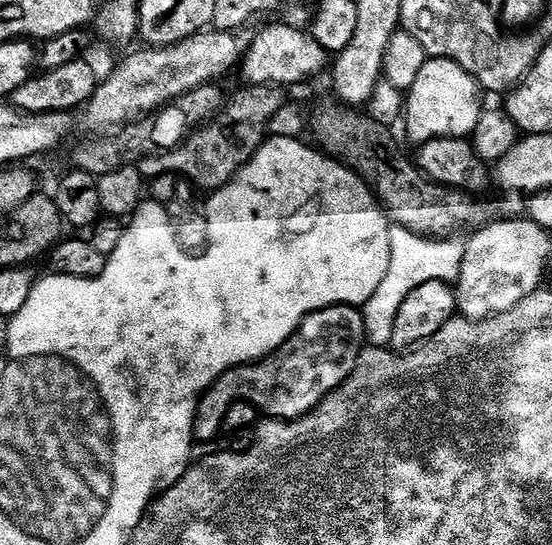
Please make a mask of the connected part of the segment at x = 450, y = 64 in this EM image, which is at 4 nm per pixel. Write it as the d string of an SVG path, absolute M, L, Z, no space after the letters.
M429 58L414 80L414 85L406 92L409 134L416 142L471 137L482 111L480 96L482 97L479 84L453 60Z

